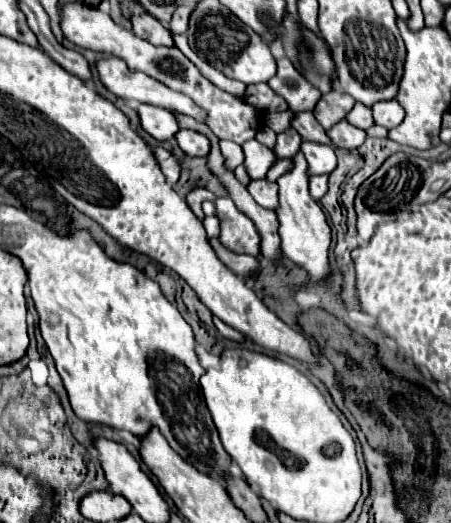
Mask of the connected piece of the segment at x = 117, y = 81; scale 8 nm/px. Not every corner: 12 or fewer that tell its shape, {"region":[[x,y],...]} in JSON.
{"region":[[121,58],[95,62],[99,82],[123,100],[173,108],[203,122],[203,110]]}

